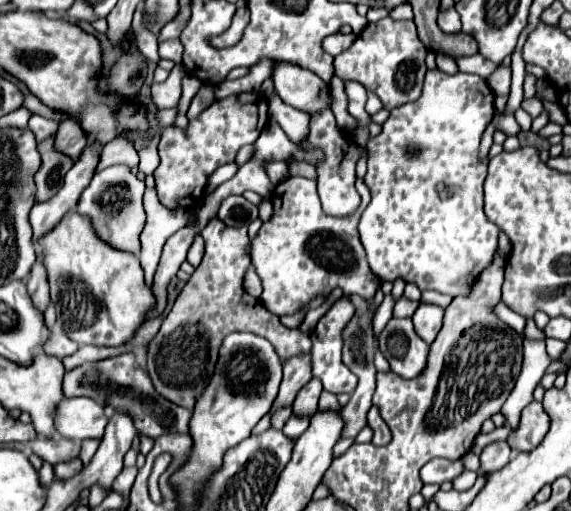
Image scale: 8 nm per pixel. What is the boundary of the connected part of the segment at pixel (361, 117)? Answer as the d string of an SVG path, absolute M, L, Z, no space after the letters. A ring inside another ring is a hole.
M344 81L344 89L348 95L348 113L356 119L358 127L370 125L370 115L366 113L366 89L356 81Z

